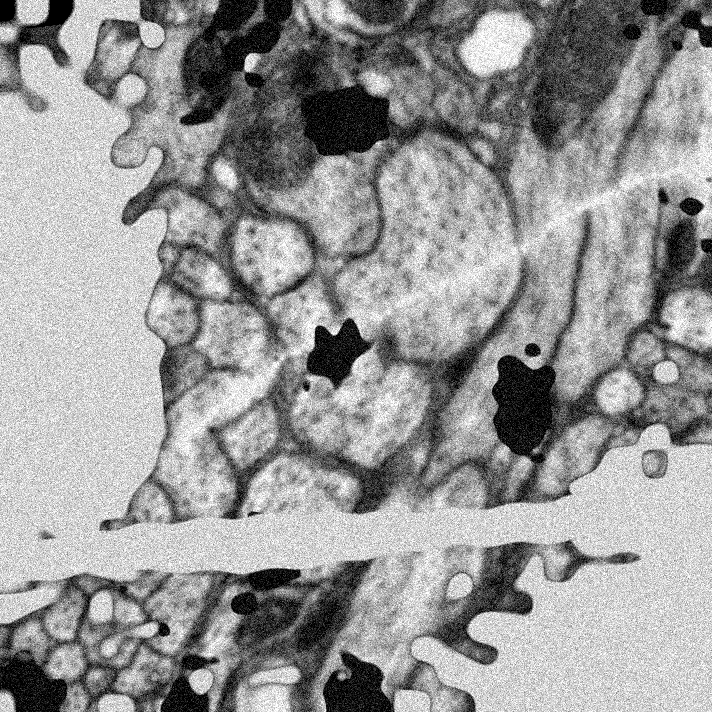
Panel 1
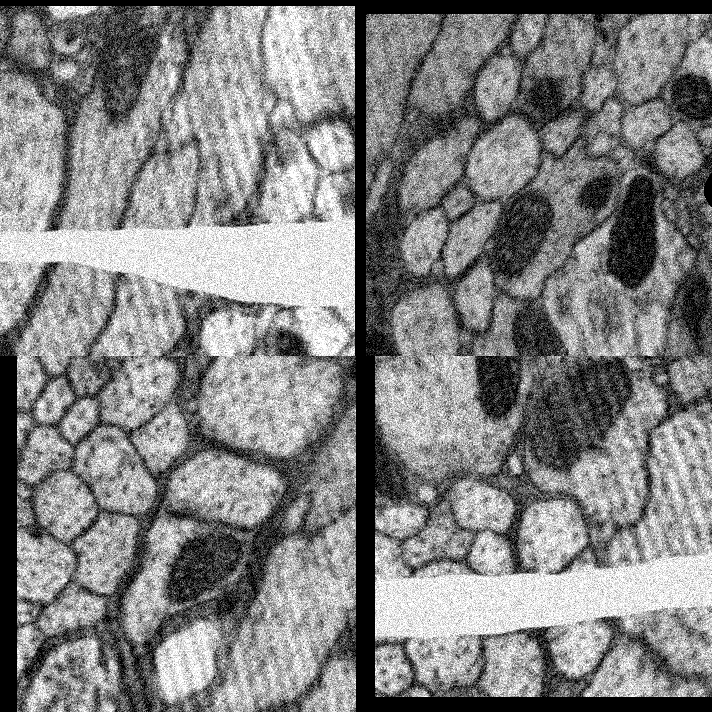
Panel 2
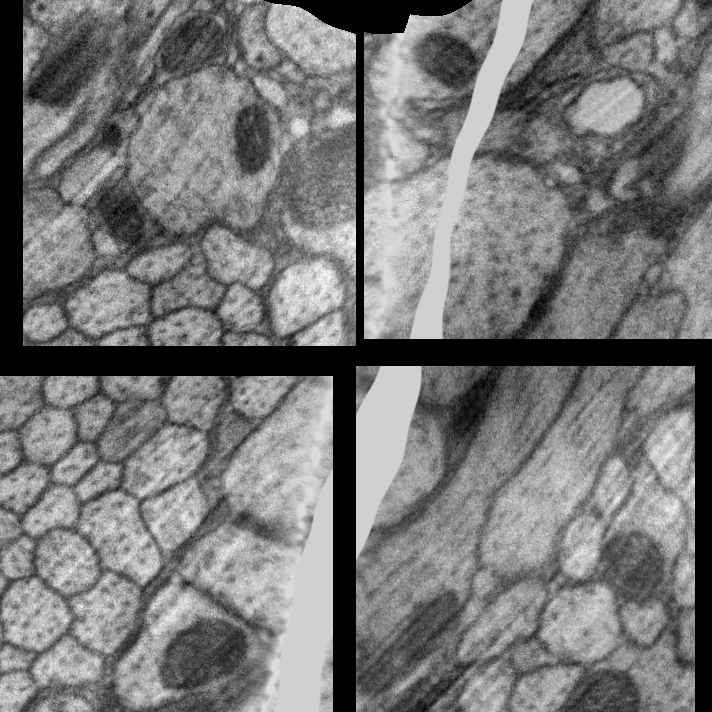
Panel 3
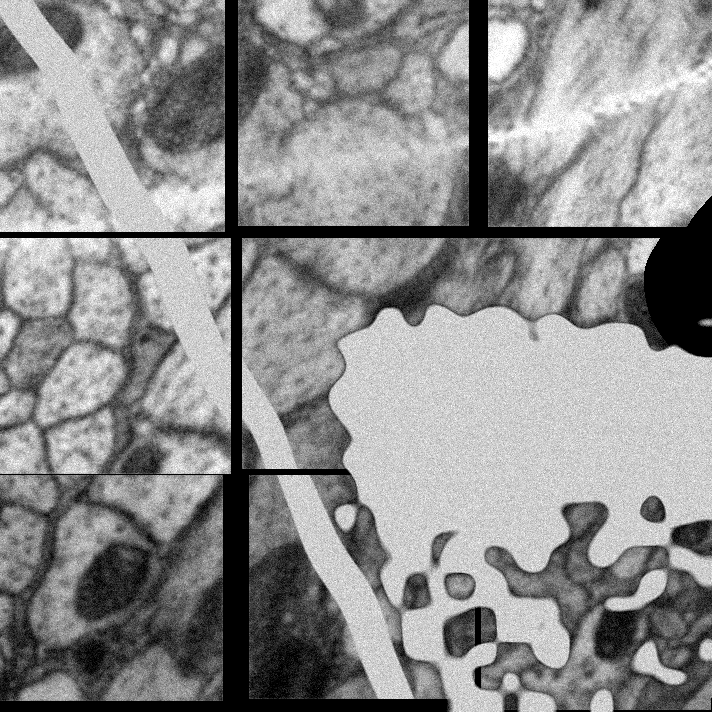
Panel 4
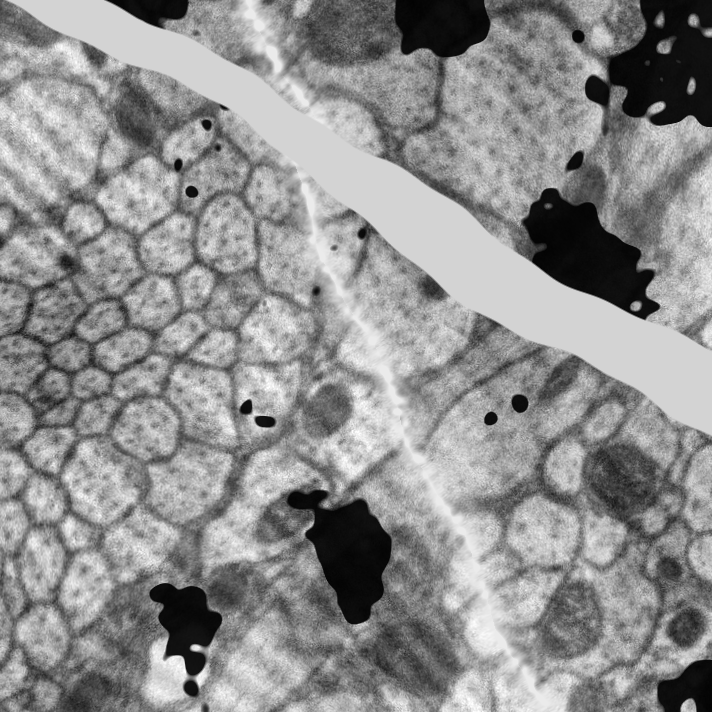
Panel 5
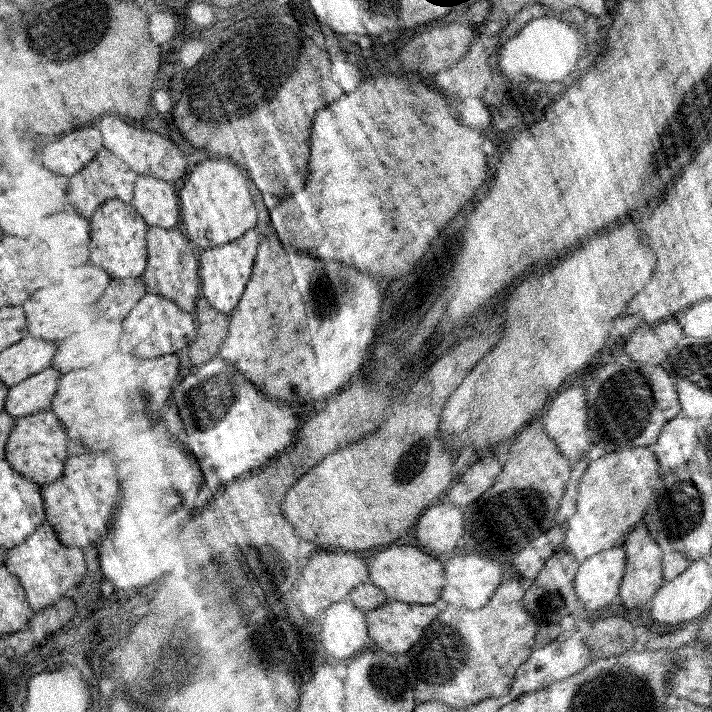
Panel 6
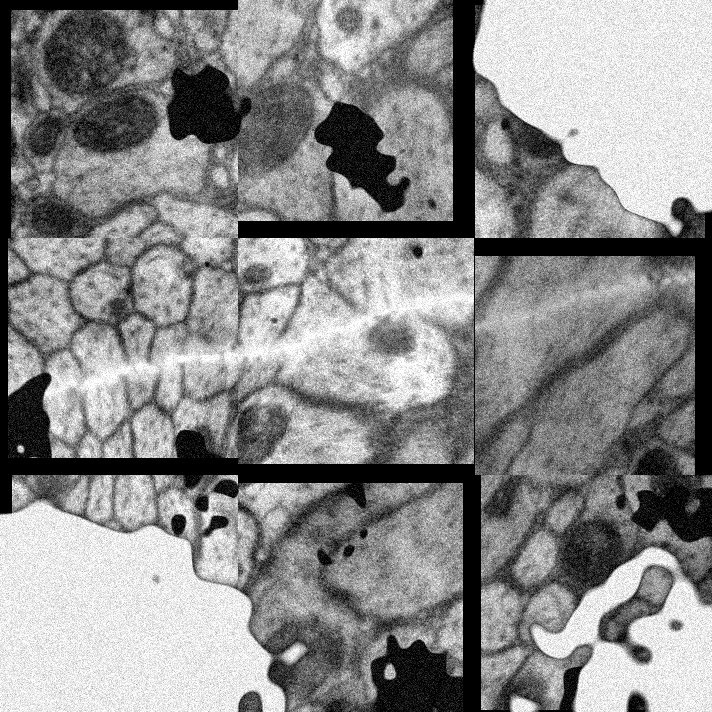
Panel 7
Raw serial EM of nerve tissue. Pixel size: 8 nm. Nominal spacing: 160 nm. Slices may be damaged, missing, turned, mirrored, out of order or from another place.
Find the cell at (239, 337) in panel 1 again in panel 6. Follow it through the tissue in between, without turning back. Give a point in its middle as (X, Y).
(172, 271)

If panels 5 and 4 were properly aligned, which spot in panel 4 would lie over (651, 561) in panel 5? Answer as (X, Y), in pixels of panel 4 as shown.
(560, 571)

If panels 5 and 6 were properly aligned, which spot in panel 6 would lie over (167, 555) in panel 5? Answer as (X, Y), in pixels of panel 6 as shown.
(59, 583)

